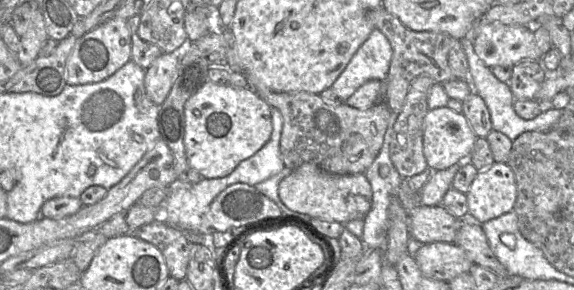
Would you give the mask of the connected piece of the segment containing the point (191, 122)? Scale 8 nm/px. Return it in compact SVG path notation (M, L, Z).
M207 81L184 107L184 145L189 165L205 179L223 178L231 174L240 162L256 154L269 141L273 131L271 109L252 88L235 88L229 84Z

